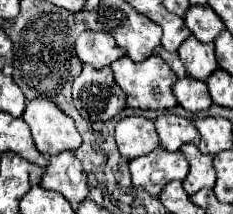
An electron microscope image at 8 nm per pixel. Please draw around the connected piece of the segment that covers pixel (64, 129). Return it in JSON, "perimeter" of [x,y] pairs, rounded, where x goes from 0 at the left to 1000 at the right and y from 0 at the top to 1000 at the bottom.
{"perimeter":[[[150,458],[116,477],[99,561],[133,598],[150,682],[193,729],[227,729],[279,701],[322,701],[348,673],[348,636],[322,598],[313,551],[296,551],[219,467]]]}

